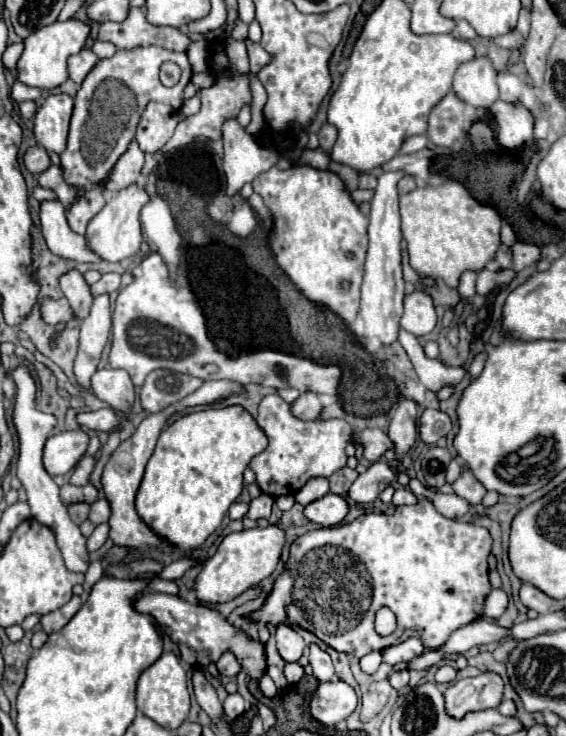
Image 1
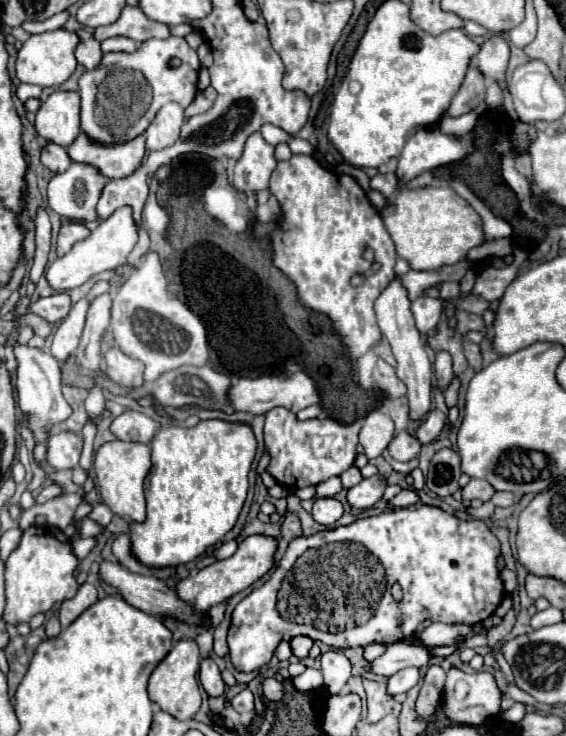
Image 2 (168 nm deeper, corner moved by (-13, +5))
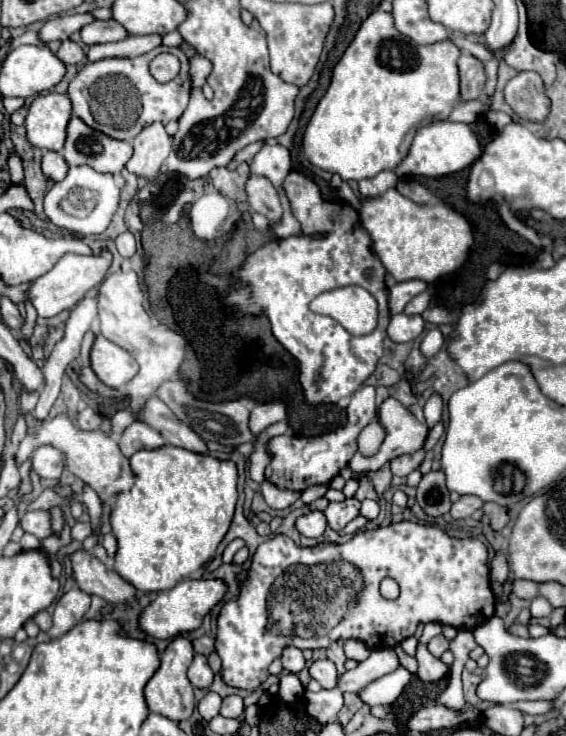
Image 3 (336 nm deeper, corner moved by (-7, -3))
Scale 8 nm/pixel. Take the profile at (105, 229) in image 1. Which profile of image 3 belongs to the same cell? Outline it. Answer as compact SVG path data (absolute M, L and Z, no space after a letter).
M103 247L95 255L75 255L75 253L67 253L67 255L63 255L57 261L57 265L49 273L45 273L35 283L31 283L31 289L29 289L27 297L35 305L39 317L53 317L53 315L61 313L63 309L71 309L77 301L81 301L85 297L85 293L89 289L93 289L99 283L103 283L105 275L111 269L111 263L113 263L113 253L107 247Z

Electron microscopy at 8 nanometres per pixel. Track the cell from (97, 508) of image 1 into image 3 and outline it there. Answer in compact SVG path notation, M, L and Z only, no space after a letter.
M77 521L73 527L71 527L71 537L77 539L77 541L83 541L89 533L91 533L91 525L89 523L83 523L83 521Z

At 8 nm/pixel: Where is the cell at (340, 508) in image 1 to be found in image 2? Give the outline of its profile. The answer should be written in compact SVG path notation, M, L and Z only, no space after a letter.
M315 499L311 515L317 523L331 527L343 515L343 505L337 499Z

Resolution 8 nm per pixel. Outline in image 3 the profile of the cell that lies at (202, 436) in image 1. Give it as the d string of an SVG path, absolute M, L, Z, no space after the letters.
M163 445L137 451L131 457L131 469L137 475L137 481L131 491L117 495L117 507L111 513L111 527L119 547L115 555L115 571L137 591L165 591L175 587L179 579L185 579L195 569L203 567L215 555L235 513L237 465L231 459L221 461L213 455Z

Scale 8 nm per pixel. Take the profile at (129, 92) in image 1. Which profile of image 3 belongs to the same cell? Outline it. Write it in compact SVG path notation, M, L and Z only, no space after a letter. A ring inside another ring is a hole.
M165 45L135 59L113 57L87 63L69 83L69 99L73 103L73 115L77 115L91 129L121 141L133 141L141 133L141 129L145 125L151 125L153 121L161 121L163 125L167 125L169 121L179 119L189 103L189 93L191 93L189 59L179 47L165 47ZM159 53L173 53L181 61L179 75L165 85L157 83L149 73L149 61Z

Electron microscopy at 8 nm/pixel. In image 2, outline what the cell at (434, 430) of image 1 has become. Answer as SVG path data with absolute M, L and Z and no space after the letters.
M439 409L429 411L427 417L421 421L421 425L419 425L415 437L417 437L423 445L431 443L431 441L441 433L441 429L445 427L445 421L447 421L447 417L445 417Z

